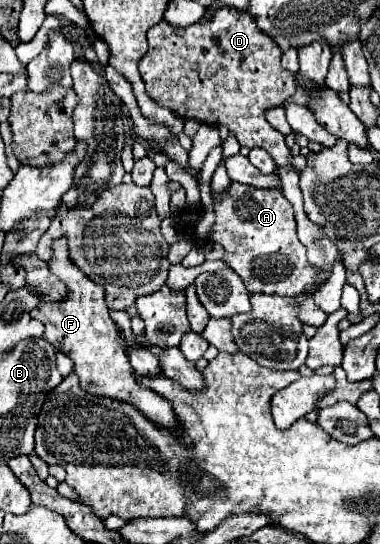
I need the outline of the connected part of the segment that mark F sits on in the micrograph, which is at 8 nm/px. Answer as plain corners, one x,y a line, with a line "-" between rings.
64,238
54,242
54,256
48,264
50,264
52,272
56,272
56,276
60,276
64,280
64,284
68,286
68,296
60,304
48,304
44,300
44,296
40,296
42,298
40,308
36,308
36,312
32,312
32,318
40,320
46,326
44,338
54,348
62,350
66,356
70,356
74,360
74,370
80,378
80,386
86,392
96,394
96,396
112,396
116,400
124,400
124,402
140,408
140,412
144,412
144,416
152,418
154,424
162,424
162,428
168,428
168,430
178,430
178,420
172,412
172,406
156,392
142,388
138,384
138,378
132,372
132,366
128,364
128,354
126,354
124,342
120,338
120,328
108,314
110,310
104,300
104,288
100,288
92,280
88,280
88,276
84,276
84,272
80,272
68,260
66,244
68,242

